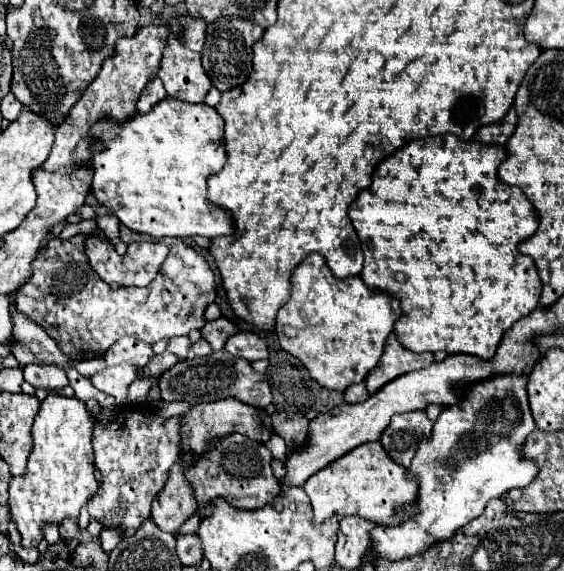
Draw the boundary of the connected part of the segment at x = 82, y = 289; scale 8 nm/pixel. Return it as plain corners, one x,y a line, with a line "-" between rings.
84,233
68,241
52,237
34,259
32,279
16,293
18,311
42,325
68,357
104,357
124,335
154,345
160,339
188,335
192,329
204,327
204,311
216,299
216,283
204,255
194,247
182,239
166,239
170,255
148,287
120,287
120,291
112,291
90,267
84,251
86,239
88,235

